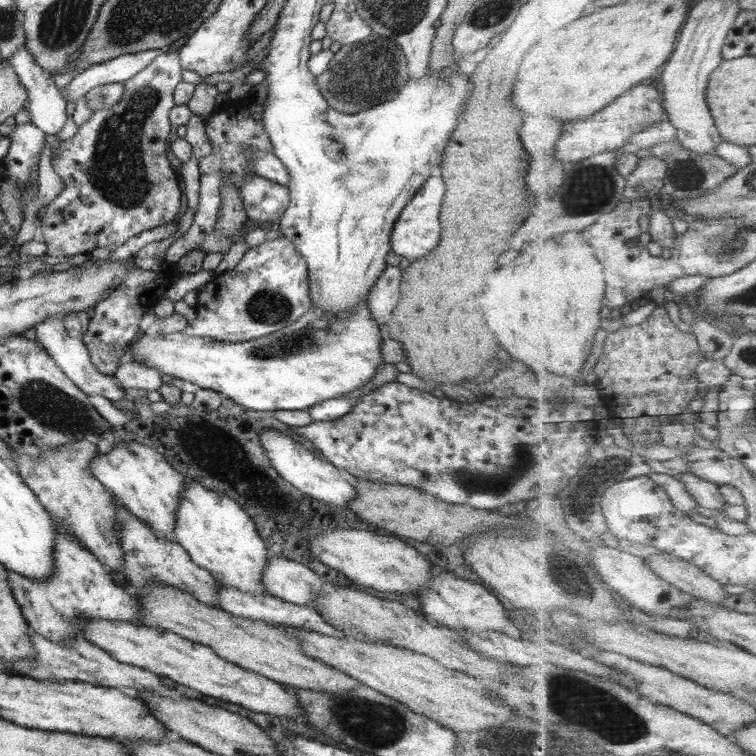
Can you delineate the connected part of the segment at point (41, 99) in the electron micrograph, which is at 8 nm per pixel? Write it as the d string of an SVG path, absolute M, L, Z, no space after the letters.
M26 46L16 49L8 57L7 63L15 70L21 85L27 90L30 99L27 102L27 107L30 112L31 124L42 130L45 134L58 133L64 127L68 113L66 113L67 100L64 99L61 91L58 90L54 83L54 73L42 69L42 66L34 61L34 56L32 56L32 53L30 53Z

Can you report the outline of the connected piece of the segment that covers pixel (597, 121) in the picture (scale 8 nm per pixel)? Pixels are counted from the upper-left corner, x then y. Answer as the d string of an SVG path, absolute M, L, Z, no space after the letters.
M656 84L636 85L602 112L585 119L574 119L569 121L570 124L566 122L566 131L558 142L555 154L566 163L582 162L596 154L622 149L634 135L648 131L654 124L666 120L668 112L665 107L665 93L660 92Z

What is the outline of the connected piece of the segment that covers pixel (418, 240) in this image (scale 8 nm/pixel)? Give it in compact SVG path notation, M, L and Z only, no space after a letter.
M431 176L424 181L422 188L412 197L412 200L405 204L390 235L391 251L394 254L413 261L414 258L426 256L430 250L436 248L442 237L440 213L446 189L442 177Z

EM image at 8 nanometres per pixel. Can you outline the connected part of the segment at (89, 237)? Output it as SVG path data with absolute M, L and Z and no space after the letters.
M178 45L171 47L168 51L164 51L160 56L156 56L152 62L142 72L135 74L132 78L123 82L125 86L124 95L120 101L113 107L102 108L102 110L92 111L92 115L82 126L78 126L78 132L69 139L62 140L58 146L58 157L52 159L52 166L54 172L62 178L64 182L64 189L58 194L54 200L40 209L40 224L38 226L38 235L42 238L44 244L47 246L46 254L50 256L67 256L72 254L90 253L95 248L102 248L107 246L114 251L119 246L123 245L129 238L135 234L144 232L144 230L152 230L156 226L162 226L166 222L178 220L183 212L185 200L182 199L181 183L177 179L174 170L168 160L166 154L166 142L174 137L174 128L169 122L170 111L174 108L174 89L176 85L182 81L182 64L180 62L180 52Z

